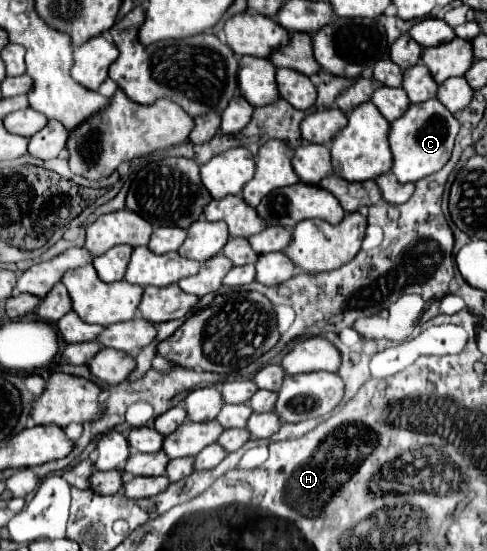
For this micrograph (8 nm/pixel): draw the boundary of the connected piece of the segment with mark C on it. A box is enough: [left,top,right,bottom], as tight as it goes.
[390,98,460,182]

